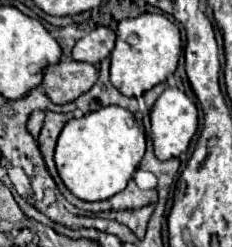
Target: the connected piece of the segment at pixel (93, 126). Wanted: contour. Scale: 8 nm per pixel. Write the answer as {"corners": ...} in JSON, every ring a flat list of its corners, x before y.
{"corners":[[105,106,83,118,73,118,59,134,55,164,67,190,81,200,107,200,125,190,145,154,145,132,133,114,121,106]]}

